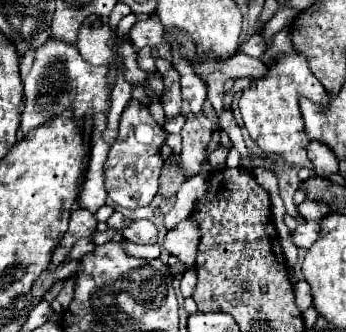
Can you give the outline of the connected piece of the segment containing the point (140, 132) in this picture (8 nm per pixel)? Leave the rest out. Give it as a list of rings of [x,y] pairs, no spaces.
[[[131,99],[121,115],[119,135],[113,141],[105,161],[105,189],[115,205],[135,209],[149,205],[155,199],[159,189],[159,173],[163,167],[163,159],[159,153],[163,143],[165,133],[157,125],[149,109],[143,107],[143,103],[135,103],[135,99]]]

